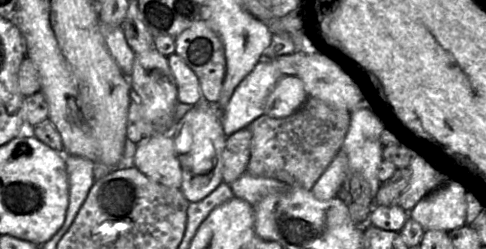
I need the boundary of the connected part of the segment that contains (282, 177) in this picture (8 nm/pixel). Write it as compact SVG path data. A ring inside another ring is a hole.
M308 97L305 103L288 117L272 118L265 114L258 117L246 127L252 134L246 173L311 190L340 150L349 128L350 115L348 110Z

